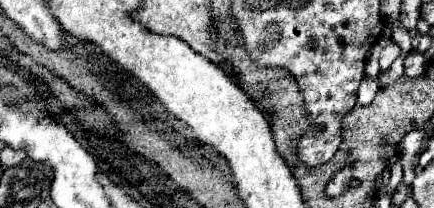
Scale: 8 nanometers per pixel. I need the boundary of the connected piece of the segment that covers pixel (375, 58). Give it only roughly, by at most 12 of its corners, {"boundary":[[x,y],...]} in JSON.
{"boundary":[[375,43],[365,63],[365,76],[378,76],[380,44]]}

